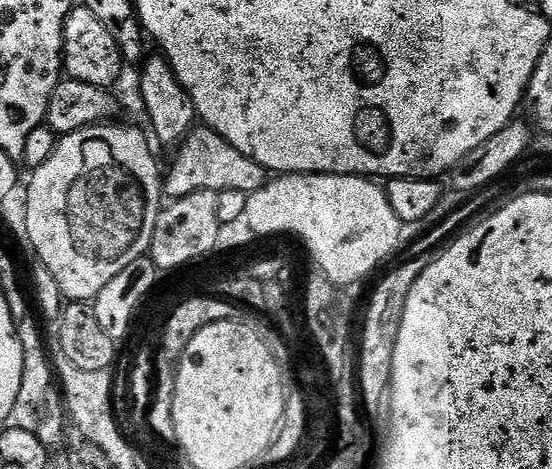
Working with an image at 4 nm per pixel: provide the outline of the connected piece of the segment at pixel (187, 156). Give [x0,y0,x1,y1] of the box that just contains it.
[164,126,268,198]

